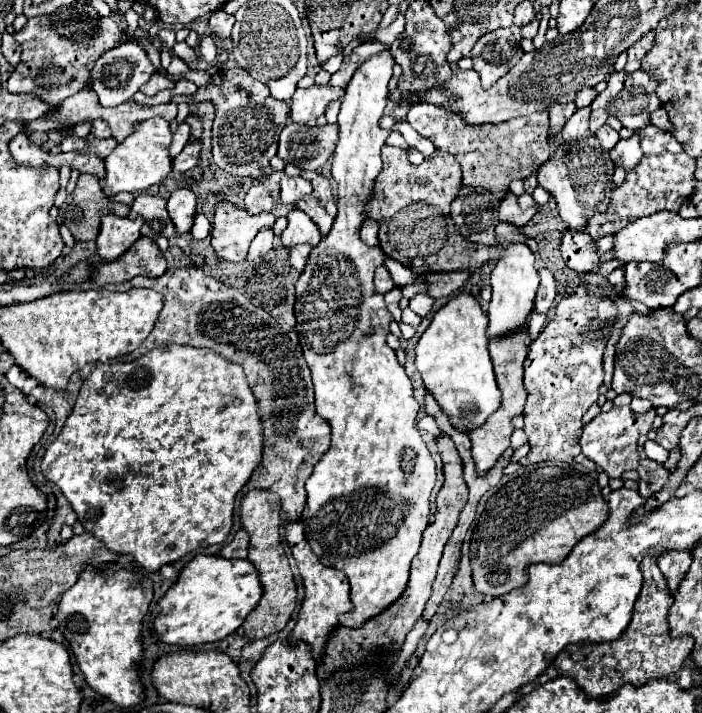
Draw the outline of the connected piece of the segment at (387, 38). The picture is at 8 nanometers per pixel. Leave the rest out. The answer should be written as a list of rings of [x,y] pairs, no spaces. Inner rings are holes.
[[[398,14],[397,19],[387,28],[377,28],[375,31],[364,37],[363,40],[370,38],[373,41],[379,41],[390,46],[404,31],[405,23],[404,15]]]

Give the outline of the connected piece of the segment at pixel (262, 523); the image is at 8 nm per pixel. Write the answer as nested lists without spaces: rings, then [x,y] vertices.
[[[253,489],[245,493],[245,497],[241,499],[241,515],[239,515],[241,527],[249,533],[247,559],[257,567],[259,581],[263,585],[261,601],[255,605],[255,609],[241,625],[243,635],[247,639],[261,639],[265,635],[271,635],[273,631],[283,629],[295,609],[295,583],[279,539],[279,513],[281,513],[281,501],[271,491]]]

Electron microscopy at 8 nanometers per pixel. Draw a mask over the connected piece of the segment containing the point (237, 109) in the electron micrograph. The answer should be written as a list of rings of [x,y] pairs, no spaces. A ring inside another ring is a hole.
[[[241,67],[217,73],[211,83],[207,87],[201,87],[195,95],[173,97],[173,103],[206,101],[211,101],[217,109],[211,129],[215,165],[231,175],[267,177],[271,173],[269,159],[277,153],[281,127],[285,127],[289,121],[289,105],[273,99],[265,83],[251,79],[251,75]]]

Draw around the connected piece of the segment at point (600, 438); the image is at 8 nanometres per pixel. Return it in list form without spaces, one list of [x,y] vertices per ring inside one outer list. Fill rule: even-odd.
[[[613,407],[607,413],[599,413],[593,421],[589,421],[579,437],[581,453],[599,465],[609,477],[621,477],[625,471],[639,467],[639,453],[637,453],[637,439],[645,435],[655,419],[657,411],[649,409],[647,413],[639,415],[633,413],[629,407]]]

